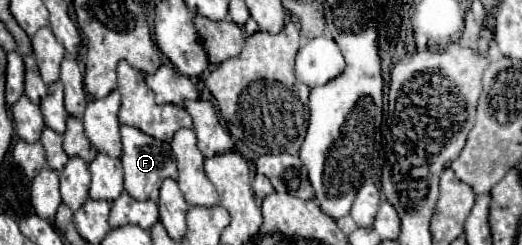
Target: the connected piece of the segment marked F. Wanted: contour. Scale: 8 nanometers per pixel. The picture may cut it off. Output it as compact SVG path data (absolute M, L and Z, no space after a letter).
M121 126L121 140L123 140L123 168L125 168L125 192L135 200L153 200L159 198L159 186L163 178L177 178L175 158L171 158L171 146L163 140L155 140L141 130L131 126Z

